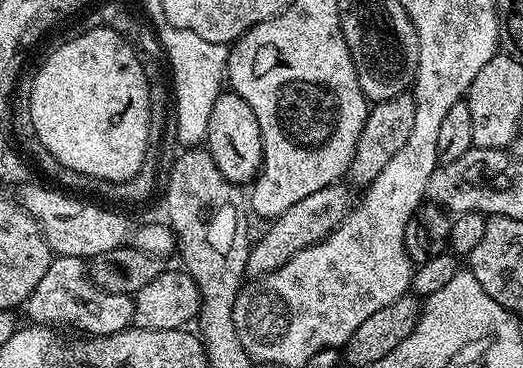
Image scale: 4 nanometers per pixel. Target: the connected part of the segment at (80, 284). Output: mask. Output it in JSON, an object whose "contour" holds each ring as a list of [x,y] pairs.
{"contour":[[[56,256],[53,257],[50,268],[46,268],[42,280],[38,280],[38,288],[34,288],[34,292],[30,292],[26,303],[27,321],[49,328],[77,326],[78,329],[85,330],[85,335],[104,337],[110,333],[122,332],[123,329],[132,326],[132,303],[133,299],[127,294],[115,294],[96,286],[89,274],[89,267],[86,265],[85,259],[74,256]]]}

